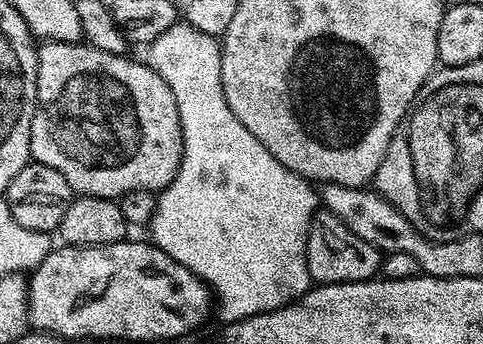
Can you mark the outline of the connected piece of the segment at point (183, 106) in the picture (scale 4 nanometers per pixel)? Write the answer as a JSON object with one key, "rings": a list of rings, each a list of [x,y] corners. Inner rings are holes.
{"rings":[[[180,20],[173,24],[173,28],[169,28],[169,32],[161,32],[161,36],[157,36],[157,40],[149,43],[146,50],[147,65],[154,68],[157,76],[161,76],[161,80],[165,80],[165,84],[169,84],[169,88],[173,92],[173,100],[177,100],[177,112],[181,116],[181,128],[183,129],[183,159],[179,165],[177,176],[158,195],[155,214],[151,218],[149,227],[150,241],[154,245],[160,246],[173,260],[177,260],[177,264],[189,268],[189,272],[193,272],[202,282],[211,287],[214,301],[217,303],[217,314],[219,310],[220,323],[240,322],[249,316],[273,312],[277,308],[295,302],[313,286],[307,263],[307,233],[316,210],[321,206],[321,198],[316,187],[306,178],[285,168],[285,164],[278,162],[269,152],[269,148],[265,148],[265,144],[261,144],[261,140],[257,140],[257,136],[253,136],[249,132],[249,128],[245,128],[245,124],[241,124],[241,120],[237,120],[237,116],[233,116],[233,112],[225,100],[225,92],[221,84],[221,42],[216,35],[197,32],[197,28],[193,28],[190,22]]]}

